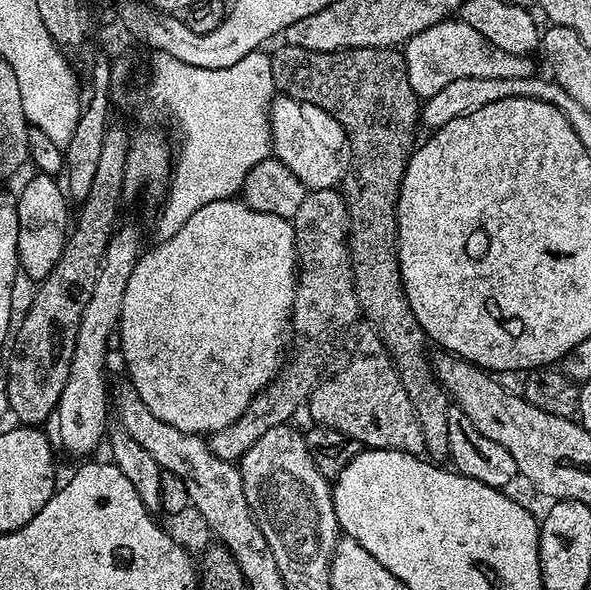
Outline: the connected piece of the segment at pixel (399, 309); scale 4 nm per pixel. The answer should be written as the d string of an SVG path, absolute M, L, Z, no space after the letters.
M281 45L277 52L269 55L269 60L273 85L280 94L290 95L292 99L323 109L335 121L339 121L339 125L345 130L351 173L344 176L343 194L345 206L349 208L349 260L357 306L360 314L364 318L366 315L374 323L370 324L383 341L399 373L399 381L403 381L403 389L407 389L407 397L411 397L411 405L415 409L415 417L423 433L424 454L433 461L448 460L447 413L451 409L451 400L433 372L430 352L425 352L425 331L419 321L415 321L415 313L411 313L397 256L397 198L403 173L409 164L409 156L415 150L413 130L418 130L419 127L419 96L411 89L411 81L407 81L404 54L391 47L352 47L342 51L316 51Z

